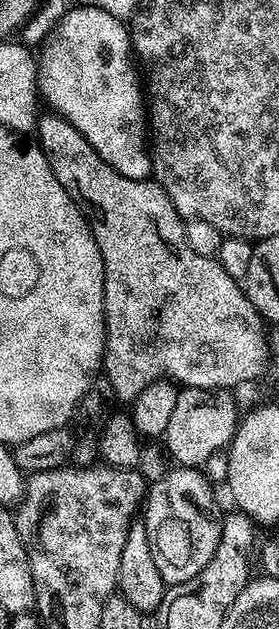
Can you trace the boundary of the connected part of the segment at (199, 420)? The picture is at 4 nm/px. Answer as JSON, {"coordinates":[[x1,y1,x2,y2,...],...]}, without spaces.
{"coordinates":[[184,387,178,402,174,405,174,413,170,416,170,425,166,425,162,442,182,467,203,468,204,463,214,453,225,450,232,442,238,426,236,403,233,392,228,389,211,391,197,387]]}

